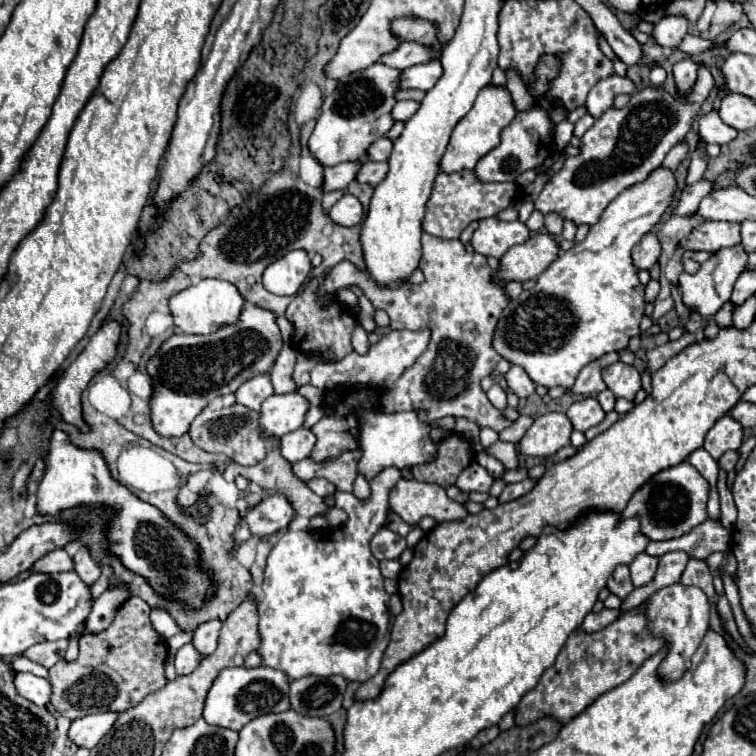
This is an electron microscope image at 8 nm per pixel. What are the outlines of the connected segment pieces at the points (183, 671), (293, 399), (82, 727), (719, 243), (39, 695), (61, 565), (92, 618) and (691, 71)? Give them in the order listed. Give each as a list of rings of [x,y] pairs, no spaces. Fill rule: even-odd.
[[[187,643],[183,645],[177,653],[175,653],[175,671],[177,675],[189,675],[201,661],[201,655],[197,655],[197,651],[193,651],[193,645]]]
[[[297,393],[271,395],[259,409],[261,437],[281,439],[285,433],[299,429],[305,421],[307,409],[309,403]]]
[[[97,713],[97,715],[85,715],[81,719],[75,719],[69,729],[69,739],[77,747],[91,749],[99,743],[99,739],[113,727],[117,719],[117,713]]]
[[[705,221],[689,233],[683,249],[685,251],[719,251],[723,247],[735,247],[739,241],[741,241],[741,235],[739,235],[737,223]]]
[[[17,673],[13,675],[13,685],[21,697],[33,701],[35,705],[49,703],[49,681],[43,677],[35,677],[33,673]]]
[[[53,549],[45,553],[31,567],[33,573],[61,573],[61,571],[71,571],[71,569],[73,569],[73,559],[65,553],[65,549]]]
[[[115,587],[115,589],[107,589],[95,603],[93,609],[87,617],[87,633],[99,633],[103,629],[107,629],[117,613],[117,607],[121,607],[121,603],[129,597],[125,587]]]
[[[691,57],[681,59],[673,65],[673,79],[675,79],[675,87],[679,97],[687,97],[693,89],[693,81],[697,75],[697,67],[699,63],[695,63]]]

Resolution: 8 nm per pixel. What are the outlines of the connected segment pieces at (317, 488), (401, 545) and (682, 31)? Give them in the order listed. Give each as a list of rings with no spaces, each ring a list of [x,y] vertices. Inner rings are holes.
[[[311,479],[307,485],[311,491],[315,491],[321,497],[331,497],[335,493],[335,487],[327,479]]]
[[[387,527],[377,531],[377,535],[371,539],[373,557],[379,559],[379,561],[383,561],[383,559],[399,559],[399,555],[405,551],[405,547],[407,547],[405,539],[399,537],[397,533],[393,533]]]
[[[663,17],[659,23],[653,25],[651,37],[661,47],[677,47],[687,35],[687,27],[689,21],[685,17]]]

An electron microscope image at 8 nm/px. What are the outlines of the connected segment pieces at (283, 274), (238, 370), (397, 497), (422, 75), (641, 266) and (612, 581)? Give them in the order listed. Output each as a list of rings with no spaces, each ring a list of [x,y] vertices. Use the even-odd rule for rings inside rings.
[[[289,251],[273,261],[263,273],[263,285],[275,295],[295,295],[311,271],[311,261],[305,251]]]
[[[245,303],[239,313],[239,323],[225,325],[211,335],[173,333],[161,343],[157,353],[147,361],[147,373],[153,379],[153,395],[149,399],[151,425],[161,437],[181,437],[191,421],[201,413],[213,397],[235,393],[237,387],[259,373],[267,373],[283,339],[271,311],[261,311]]]
[[[399,479],[393,485],[389,493],[389,507],[409,525],[419,523],[425,515],[433,517],[437,523],[465,519],[467,515],[467,509],[461,503],[449,499],[441,485],[407,479]]]
[[[429,61],[421,65],[413,65],[401,71],[399,75],[399,89],[421,89],[429,91],[441,77],[441,63]]]
[[[647,233],[647,235],[641,239],[641,243],[637,243],[637,245],[633,247],[631,259],[633,259],[635,269],[637,269],[637,271],[649,271],[649,269],[657,263],[659,253],[661,253],[661,245],[659,245],[657,237],[655,237],[653,233]]]
[[[619,565],[619,567],[613,571],[613,575],[611,575],[609,581],[607,581],[607,589],[609,589],[613,595],[617,595],[619,599],[625,599],[625,597],[635,589],[633,583],[631,583],[629,567],[627,567],[627,565]]]

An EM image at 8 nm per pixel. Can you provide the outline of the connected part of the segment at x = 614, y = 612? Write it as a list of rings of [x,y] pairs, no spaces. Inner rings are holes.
[[[603,609],[599,613],[589,613],[585,617],[585,621],[581,623],[583,631],[585,633],[595,633],[595,631],[601,631],[605,629],[609,623],[613,623],[615,619],[619,617],[619,609]]]

